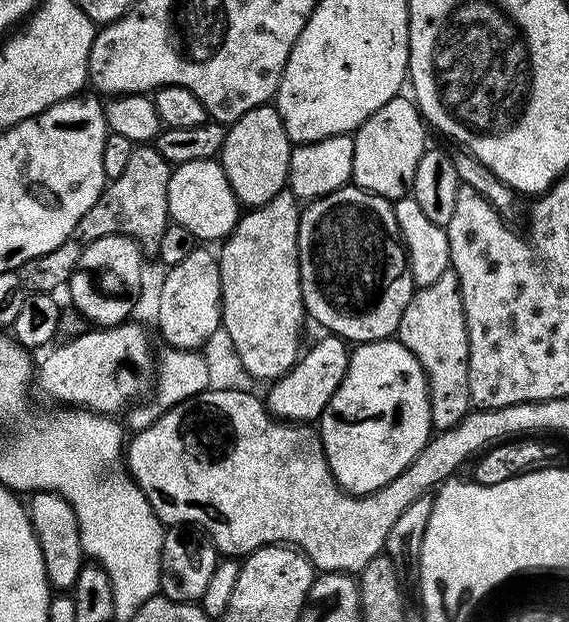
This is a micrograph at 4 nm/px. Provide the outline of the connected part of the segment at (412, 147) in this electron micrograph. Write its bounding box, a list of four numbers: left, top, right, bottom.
[351,93,429,201]

